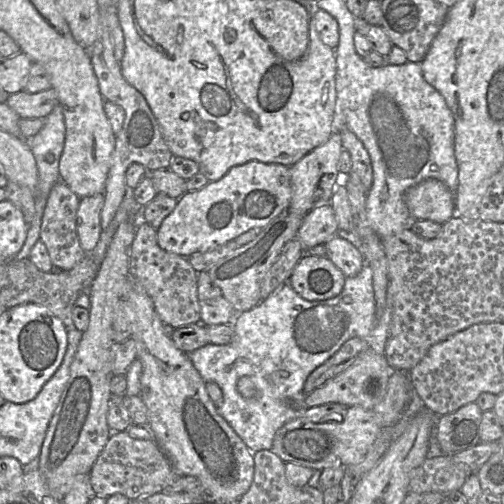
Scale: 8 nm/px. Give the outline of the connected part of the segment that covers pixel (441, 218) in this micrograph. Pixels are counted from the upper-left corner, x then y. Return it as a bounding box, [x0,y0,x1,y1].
[404,179,456,225]

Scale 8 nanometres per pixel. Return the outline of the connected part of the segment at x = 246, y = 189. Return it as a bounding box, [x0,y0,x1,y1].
[157,161,292,258]

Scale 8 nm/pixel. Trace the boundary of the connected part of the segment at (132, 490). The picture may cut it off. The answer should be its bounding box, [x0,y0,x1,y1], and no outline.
[90,431,175,500]

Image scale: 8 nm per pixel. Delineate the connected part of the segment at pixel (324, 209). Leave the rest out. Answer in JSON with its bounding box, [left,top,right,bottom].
[296,204,338,253]

